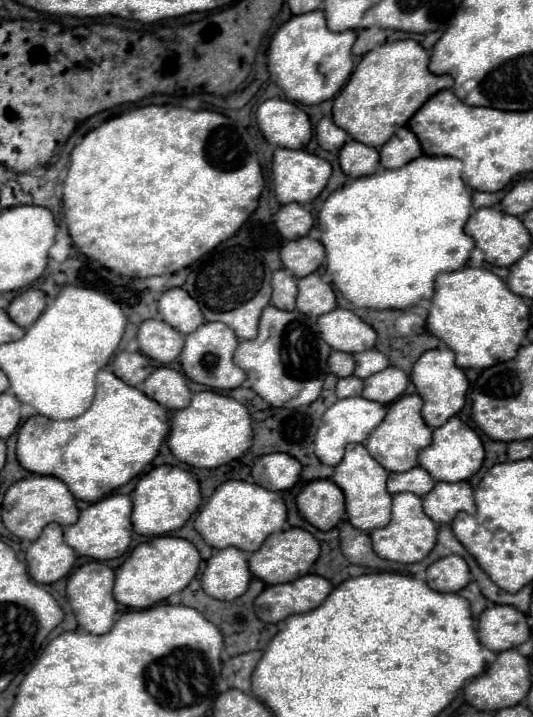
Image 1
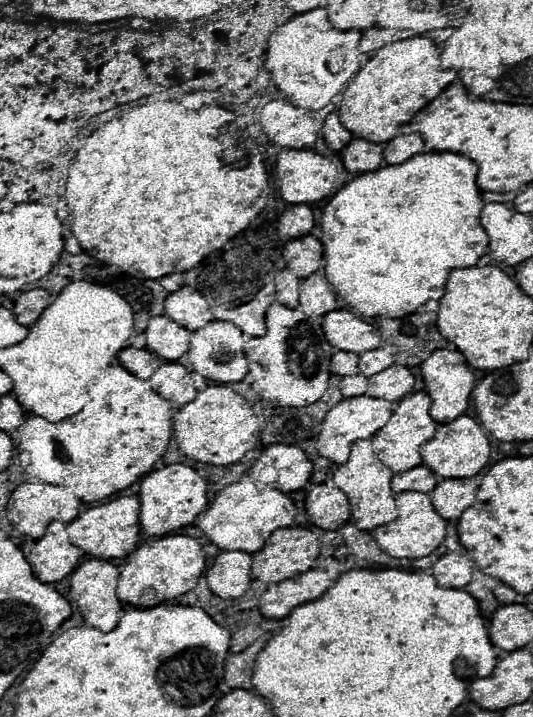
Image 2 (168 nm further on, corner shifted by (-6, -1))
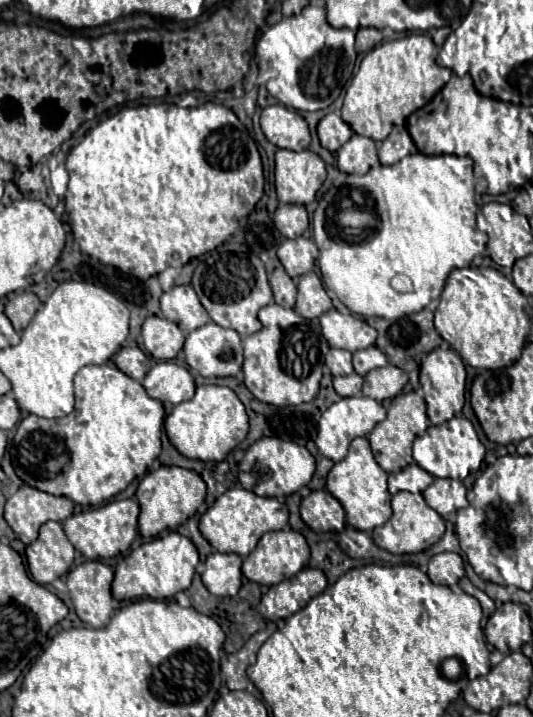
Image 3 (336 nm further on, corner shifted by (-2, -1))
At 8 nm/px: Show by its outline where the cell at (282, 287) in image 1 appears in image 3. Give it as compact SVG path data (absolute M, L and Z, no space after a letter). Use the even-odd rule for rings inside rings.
M278 266L270 274L270 288L274 292L274 302L284 306L284 308L294 308L296 302L296 284L294 280L286 274L282 266Z

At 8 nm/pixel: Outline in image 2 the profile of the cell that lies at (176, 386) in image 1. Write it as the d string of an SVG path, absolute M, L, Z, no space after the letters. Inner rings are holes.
M178 362L162 364L154 372L154 376L148 380L148 384L156 394L160 394L162 398L166 398L170 402L176 402L180 406L192 402L198 394L192 386L190 372Z

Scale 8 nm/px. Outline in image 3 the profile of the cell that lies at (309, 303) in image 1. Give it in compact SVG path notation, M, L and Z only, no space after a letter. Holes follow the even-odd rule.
M314 272L302 274L298 280L298 296L296 296L296 312L304 318L318 318L320 314L332 308L332 300L326 294L320 278Z

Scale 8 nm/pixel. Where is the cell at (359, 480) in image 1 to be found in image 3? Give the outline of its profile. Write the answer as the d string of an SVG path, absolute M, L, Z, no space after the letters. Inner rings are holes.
M354 438L352 440L346 458L336 462L334 468L328 472L326 488L344 506L346 521L356 530L372 532L374 528L386 524L388 518L392 516L390 492L386 488L386 472L376 464L372 450L370 450L370 444L368 444L368 438Z

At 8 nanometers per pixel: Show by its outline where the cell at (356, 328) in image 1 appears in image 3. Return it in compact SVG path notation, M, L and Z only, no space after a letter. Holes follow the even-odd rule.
M330 308L320 316L320 326L332 348L356 352L376 342L376 330L372 326L352 314L340 314L336 308Z

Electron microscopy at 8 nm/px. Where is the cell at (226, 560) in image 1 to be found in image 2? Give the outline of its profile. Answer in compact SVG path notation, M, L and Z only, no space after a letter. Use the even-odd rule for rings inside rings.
M220 552L206 574L210 590L224 598L242 598L252 582L252 554L248 552Z

